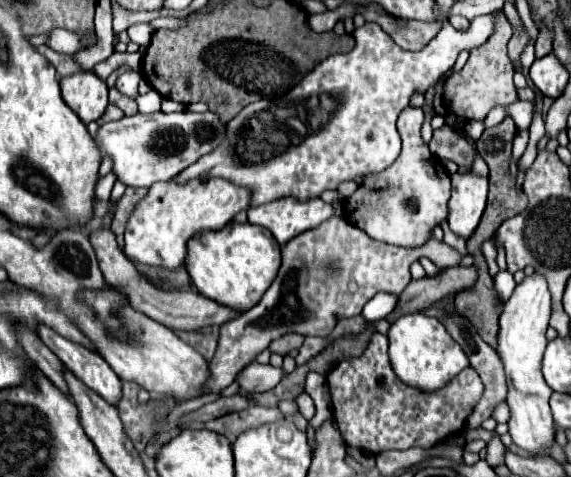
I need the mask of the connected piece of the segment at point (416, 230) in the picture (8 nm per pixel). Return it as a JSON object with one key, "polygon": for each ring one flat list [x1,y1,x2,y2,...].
{"polygon":[[407,106,399,114,397,130,403,140,403,150,399,158,385,172,369,174,359,190,343,202,347,222,367,232,373,240,403,248,419,248,431,238,433,228,449,216,449,172,439,158,431,156,429,148,421,140,423,120,423,108]]}

